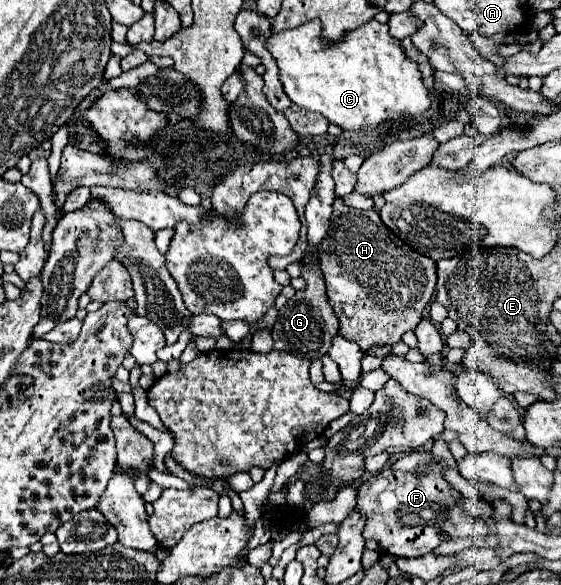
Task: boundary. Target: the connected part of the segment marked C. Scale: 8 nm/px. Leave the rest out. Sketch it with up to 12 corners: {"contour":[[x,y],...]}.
{"contour":[[370,20],[272,34],[296,106],[356,132],[432,106],[418,64]]}

